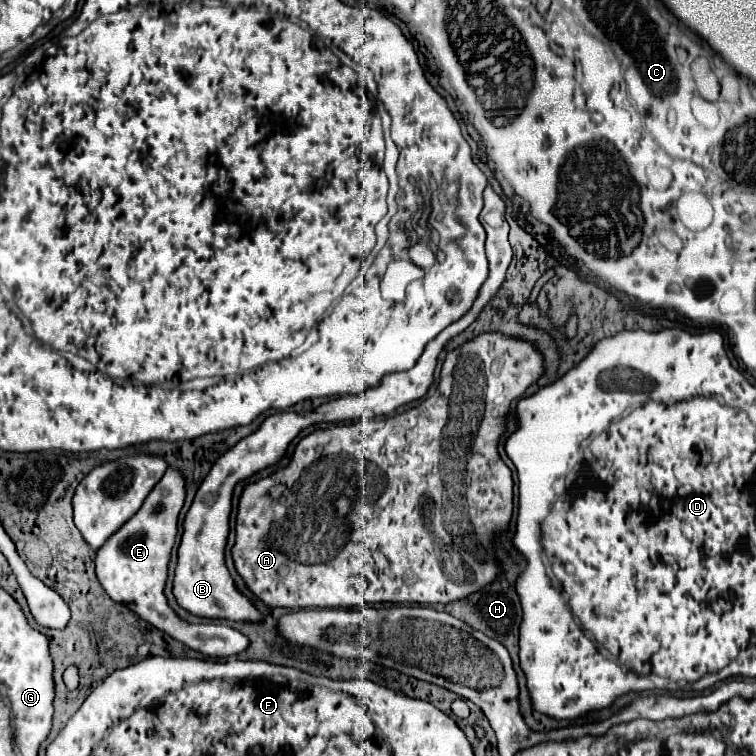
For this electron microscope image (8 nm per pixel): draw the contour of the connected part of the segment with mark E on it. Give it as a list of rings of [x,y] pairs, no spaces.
[[[167,469],[159,485],[149,493],[143,507],[135,517],[131,517],[113,537],[109,537],[107,545],[97,551],[95,573],[105,589],[105,593],[115,601],[127,605],[133,613],[137,613],[143,621],[151,623],[159,631],[169,637],[181,641],[183,645],[207,655],[207,657],[231,657],[241,653],[249,639],[233,627],[215,625],[215,623],[189,623],[181,619],[167,603],[165,583],[167,569],[171,559],[171,549],[175,545],[177,535],[177,517],[185,501],[185,481],[175,469]]]

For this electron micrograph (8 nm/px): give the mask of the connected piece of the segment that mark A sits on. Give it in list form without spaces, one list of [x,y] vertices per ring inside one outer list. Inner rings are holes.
[[[483,333],[469,343],[463,343],[459,349],[451,351],[441,369],[441,383],[437,391],[425,399],[419,407],[413,407],[397,417],[378,417],[351,423],[336,423],[329,429],[317,429],[311,435],[303,437],[291,463],[285,469],[275,471],[273,475],[255,481],[245,487],[239,513],[237,513],[237,539],[233,547],[233,561],[237,573],[243,577],[247,589],[259,597],[267,607],[287,607],[287,609],[333,609],[333,607],[359,607],[365,603],[451,603],[463,599],[475,589],[491,583],[499,571],[495,561],[495,551],[491,545],[493,533],[503,531],[511,519],[513,511],[513,479],[511,469],[501,461],[497,453],[497,441],[505,431],[505,415],[515,397],[521,397],[525,389],[537,381],[543,373],[543,359],[531,343],[505,337],[501,333]],[[275,485],[285,485],[285,491],[277,501],[271,501],[269,491]],[[465,499],[471,525],[465,525]]]

